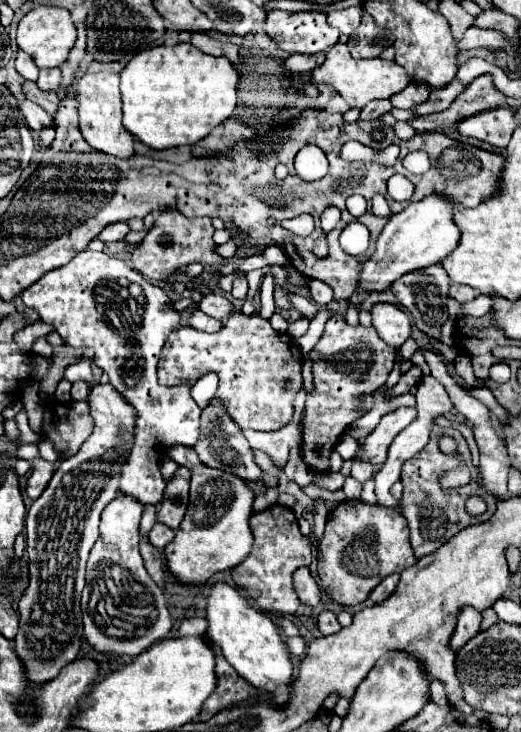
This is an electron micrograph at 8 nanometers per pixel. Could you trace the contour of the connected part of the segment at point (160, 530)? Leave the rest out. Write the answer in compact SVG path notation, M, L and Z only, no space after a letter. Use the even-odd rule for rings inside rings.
M156 523L148 535L150 543L156 547L156 549L164 549L172 539L174 539L174 531L170 527L164 527L162 523Z

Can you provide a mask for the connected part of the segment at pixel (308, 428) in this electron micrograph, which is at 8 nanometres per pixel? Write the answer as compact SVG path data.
M334 315L328 323L328 335L322 335L322 339L316 345L316 367L312 369L312 361L308 355L303 358L302 375L304 387L310 393L312 391L312 375L314 375L314 395L306 401L306 415L300 425L302 429L302 451L300 445L290 451L290 461L284 469L286 479L294 479L294 467L304 459L304 463L316 471L330 471L330 453L334 451L336 441L342 437L342 433L348 431L348 427L362 417L364 413L360 407L356 407L356 399L360 395L374 393L378 387L382 387L394 367L394 349L388 347L378 335L374 327L350 327L340 315Z

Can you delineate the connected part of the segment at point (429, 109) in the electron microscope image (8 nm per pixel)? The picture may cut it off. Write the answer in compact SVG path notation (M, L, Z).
M454 79L452 85L448 85L448 89L432 89L430 97L426 103L414 107L414 111L418 115L428 115L428 113L440 113L444 109L448 109L452 105L452 101L466 89L466 85L458 79Z

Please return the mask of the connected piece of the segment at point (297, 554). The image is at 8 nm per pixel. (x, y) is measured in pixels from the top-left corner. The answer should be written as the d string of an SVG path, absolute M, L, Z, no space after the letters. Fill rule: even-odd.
M272 505L262 513L254 513L250 519L254 545L250 555L232 569L232 579L242 587L262 609L294 613L300 605L292 585L292 575L300 567L310 567L314 561L312 539L304 537L298 529L298 521L288 507Z

